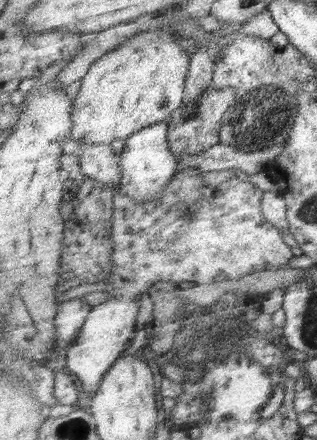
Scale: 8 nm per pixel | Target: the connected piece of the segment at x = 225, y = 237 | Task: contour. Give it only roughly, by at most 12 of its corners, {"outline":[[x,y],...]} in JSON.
{"outline":[[179,166],[114,195],[114,267],[66,366],[90,399],[161,280],[211,284],[295,256],[235,176]]}

